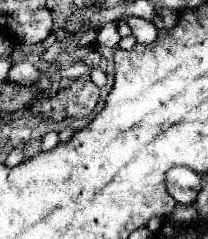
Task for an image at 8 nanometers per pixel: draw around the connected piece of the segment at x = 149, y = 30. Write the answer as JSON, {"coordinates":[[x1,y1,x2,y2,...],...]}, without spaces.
{"coordinates":[[126,18,126,22,132,28,132,34,134,34,136,42,150,44,150,42,154,42,158,38,158,30,156,30,156,26,150,20,144,20,144,18]]}

